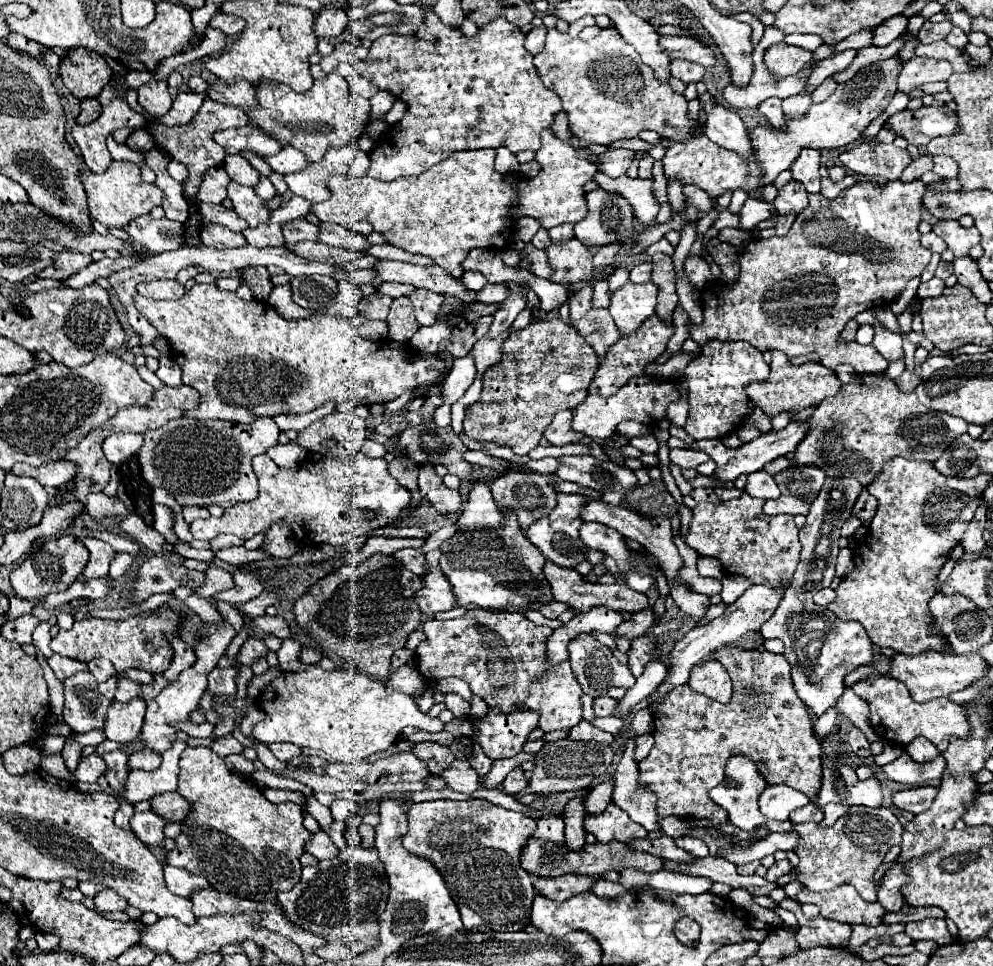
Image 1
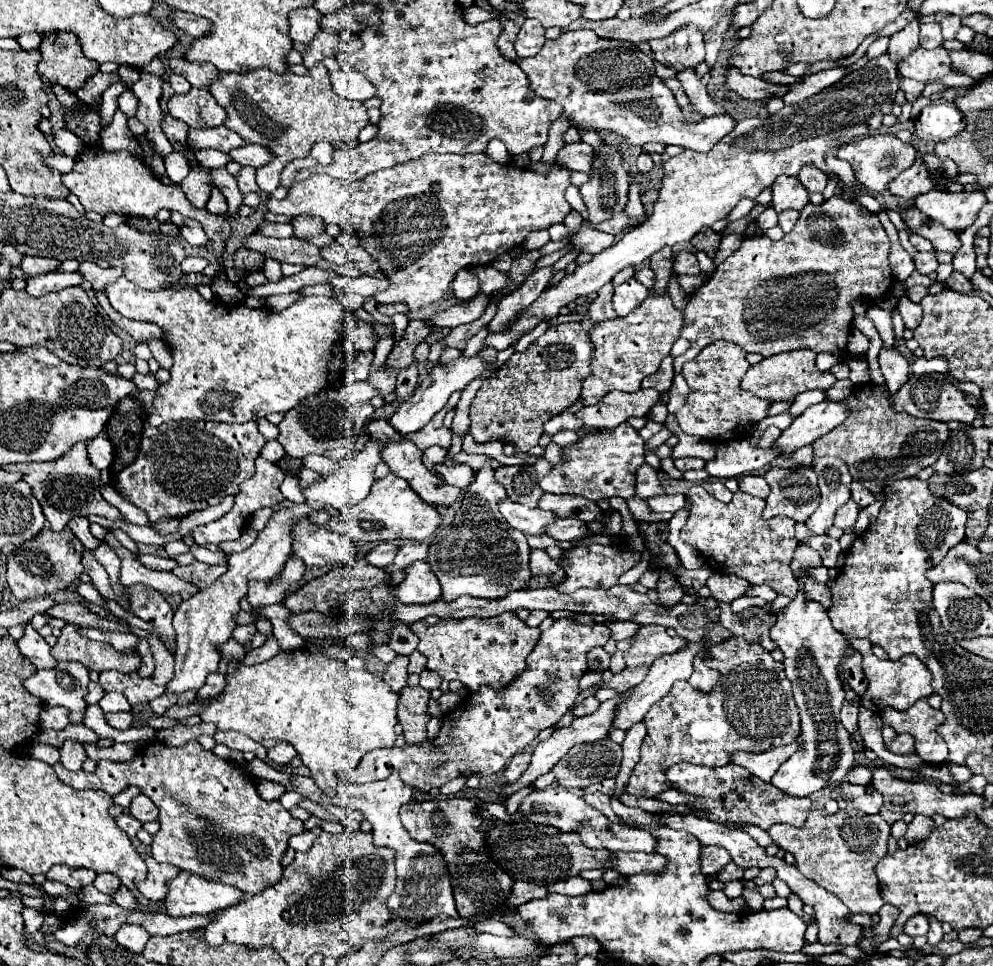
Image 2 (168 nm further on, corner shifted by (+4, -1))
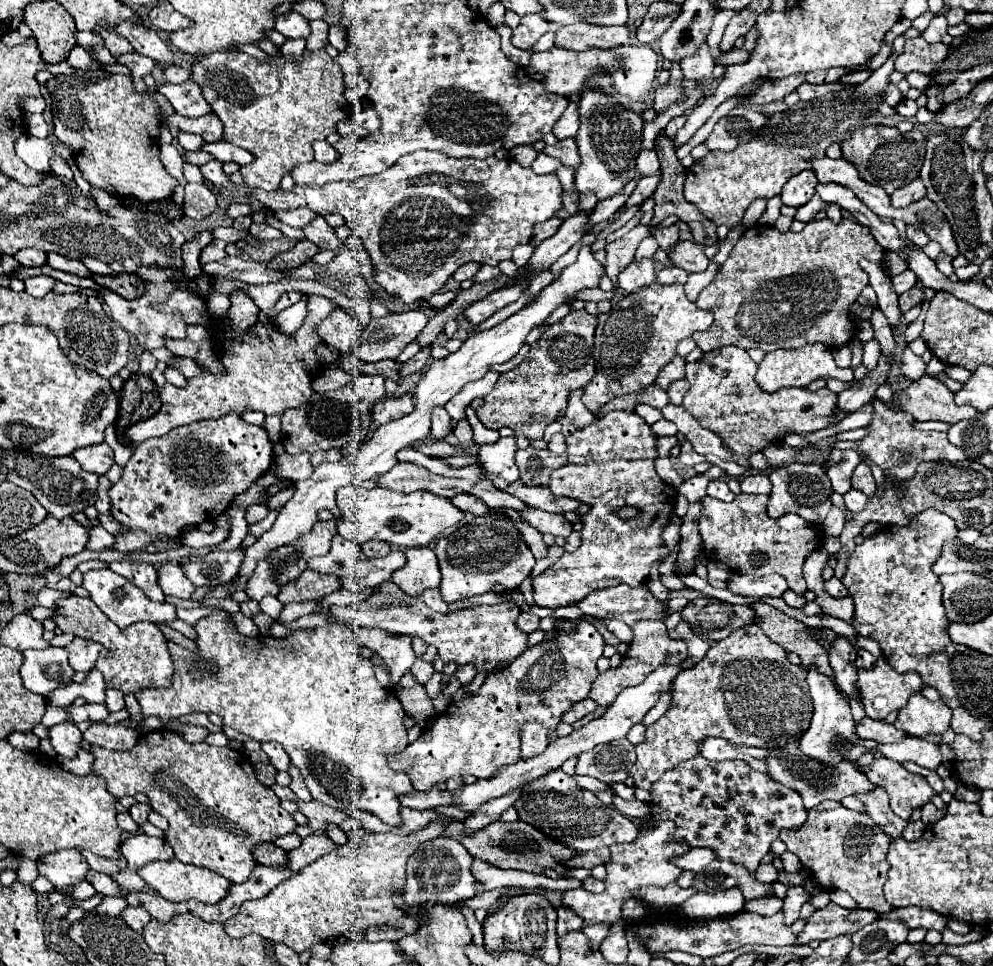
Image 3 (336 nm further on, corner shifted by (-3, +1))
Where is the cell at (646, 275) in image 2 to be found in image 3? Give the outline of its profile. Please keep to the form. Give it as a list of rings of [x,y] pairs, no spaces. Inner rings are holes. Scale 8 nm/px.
[[[665,267],[657,273],[657,281],[663,285],[673,285],[673,283],[687,283],[689,273],[679,269],[679,267]]]

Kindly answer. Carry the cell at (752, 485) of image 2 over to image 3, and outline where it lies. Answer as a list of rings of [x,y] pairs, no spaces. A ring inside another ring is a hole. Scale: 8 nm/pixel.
[[[749,475],[741,479],[741,491],[743,493],[771,493],[771,483],[767,475]]]

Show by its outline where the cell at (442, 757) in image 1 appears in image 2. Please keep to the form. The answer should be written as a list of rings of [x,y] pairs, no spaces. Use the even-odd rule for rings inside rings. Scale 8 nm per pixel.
[[[404,687],[398,701],[398,721],[404,729],[404,739],[408,745],[420,745],[426,739],[430,691],[422,687]]]

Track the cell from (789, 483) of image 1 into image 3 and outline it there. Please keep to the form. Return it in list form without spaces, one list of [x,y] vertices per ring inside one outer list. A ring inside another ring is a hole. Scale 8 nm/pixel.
[[[789,463],[785,467],[773,469],[769,473],[771,479],[771,493],[769,493],[769,501],[767,501],[767,513],[773,519],[779,519],[785,513],[797,513],[799,517],[803,517],[805,521],[813,523],[813,525],[821,525],[825,521],[825,515],[831,509],[831,483],[827,473],[823,471],[823,467],[813,465],[813,463]]]

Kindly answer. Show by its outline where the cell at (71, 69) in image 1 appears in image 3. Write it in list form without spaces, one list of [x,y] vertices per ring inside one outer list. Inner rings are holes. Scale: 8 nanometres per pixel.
[[[33,1],[27,5],[23,21],[33,31],[45,63],[63,61],[77,43],[73,17],[55,1]]]

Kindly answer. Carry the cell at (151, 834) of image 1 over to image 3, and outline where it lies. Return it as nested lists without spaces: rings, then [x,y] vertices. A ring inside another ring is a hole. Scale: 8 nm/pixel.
[[[127,811],[117,813],[117,823],[119,823],[119,827],[121,827],[123,831],[127,831],[127,833],[133,833],[133,831],[137,831],[137,829],[139,829],[139,825],[131,819],[131,815],[129,815]]]

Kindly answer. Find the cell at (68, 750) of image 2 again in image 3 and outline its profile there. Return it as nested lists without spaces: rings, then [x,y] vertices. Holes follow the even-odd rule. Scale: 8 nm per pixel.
[[[65,721],[49,727],[49,741],[61,757],[75,757],[77,749],[81,747],[81,739],[81,731],[75,727],[75,723]]]

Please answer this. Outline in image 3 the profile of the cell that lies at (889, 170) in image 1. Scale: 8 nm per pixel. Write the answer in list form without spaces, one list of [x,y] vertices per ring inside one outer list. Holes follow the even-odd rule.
[[[865,125],[861,129],[855,129],[851,137],[841,141],[841,153],[845,161],[857,167],[859,177],[863,177],[863,181],[871,185],[879,185],[885,189],[887,195],[891,195],[895,189],[919,177],[923,165],[923,153],[925,153],[925,137],[919,129],[901,133],[895,127]]]

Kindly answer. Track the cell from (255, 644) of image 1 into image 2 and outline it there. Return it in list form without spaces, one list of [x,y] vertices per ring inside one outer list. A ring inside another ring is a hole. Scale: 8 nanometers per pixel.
[[[238,625],[238,629],[234,631],[234,641],[236,643],[240,643],[240,645],[246,645],[248,641],[252,641],[252,637],[254,637],[254,633],[256,633],[256,627],[254,625]]]

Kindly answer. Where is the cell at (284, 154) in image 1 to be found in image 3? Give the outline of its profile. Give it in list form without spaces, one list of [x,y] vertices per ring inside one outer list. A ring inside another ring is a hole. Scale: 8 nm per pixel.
[[[217,141],[217,143],[203,143],[201,145],[201,151],[209,153],[215,161],[221,161],[221,163],[227,163],[227,161],[233,161],[237,165],[247,165],[253,161],[253,155],[227,143],[227,141]]]

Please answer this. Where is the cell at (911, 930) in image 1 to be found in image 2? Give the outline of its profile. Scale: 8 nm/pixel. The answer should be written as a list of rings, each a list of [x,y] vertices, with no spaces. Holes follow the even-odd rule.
[[[914,915],[914,917],[910,917],[910,919],[906,921],[906,925],[904,925],[904,933],[910,935],[910,937],[926,935],[928,929],[930,929],[930,923],[928,923],[928,919],[926,919],[924,915]]]

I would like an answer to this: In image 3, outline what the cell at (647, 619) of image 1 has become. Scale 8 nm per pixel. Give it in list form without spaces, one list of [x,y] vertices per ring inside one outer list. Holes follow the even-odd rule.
[[[701,501],[689,503],[689,509],[687,509],[687,513],[683,517],[681,539],[679,539],[679,555],[677,555],[677,561],[675,561],[675,565],[683,573],[689,573],[693,569],[693,559],[701,551],[701,537],[699,537],[699,529],[697,529],[701,509],[703,509]]]

